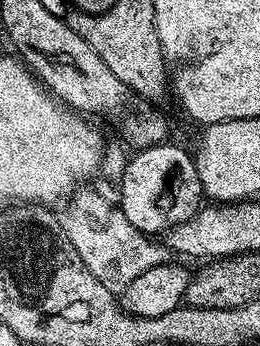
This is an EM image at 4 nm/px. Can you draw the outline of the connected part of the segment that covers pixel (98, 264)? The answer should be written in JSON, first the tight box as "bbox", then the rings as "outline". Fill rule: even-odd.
{"bbox":[61,186,169,294],"outline":[[[83,186],[75,195],[66,201],[63,216],[61,212],[61,227],[66,232],[73,250],[81,254],[81,262],[112,294],[122,292],[137,274],[145,274],[145,270],[153,270],[153,266],[166,264],[169,252],[158,239],[152,238],[148,233],[137,230],[129,218],[125,218],[122,208],[111,204],[99,192]]]}

